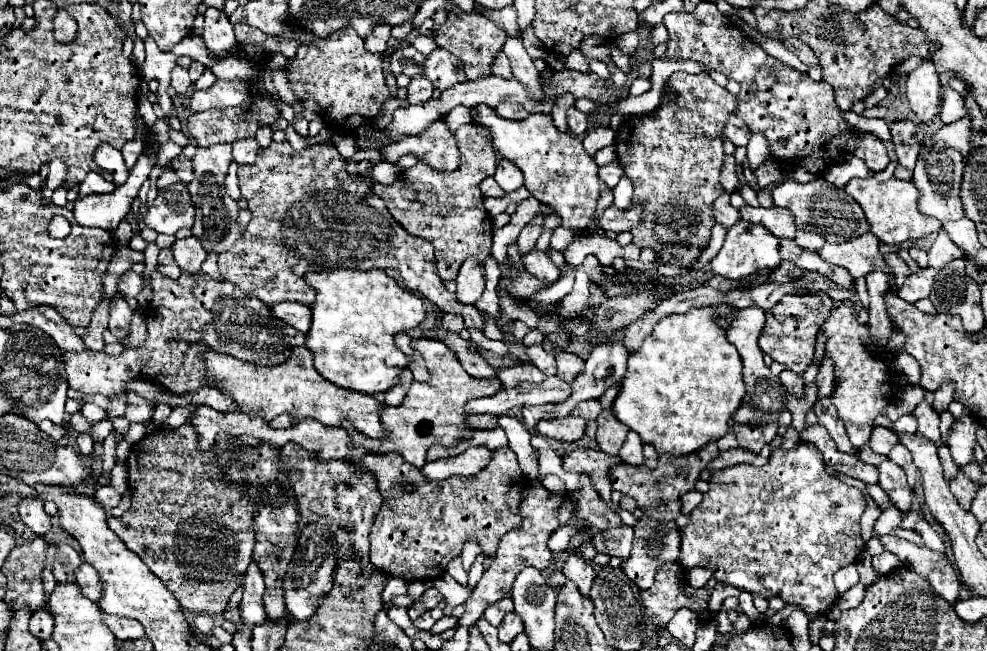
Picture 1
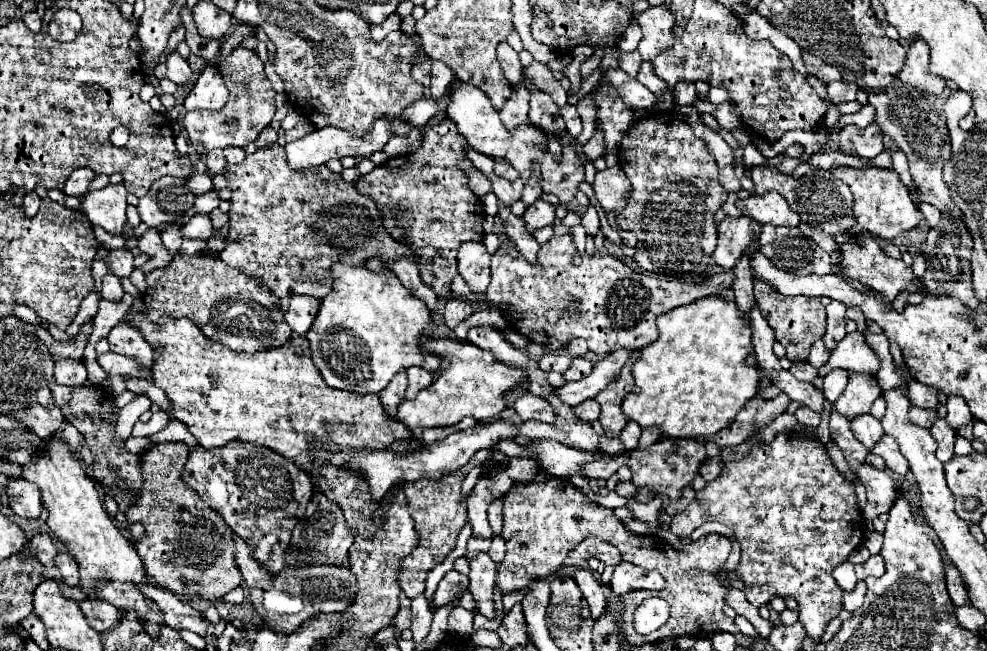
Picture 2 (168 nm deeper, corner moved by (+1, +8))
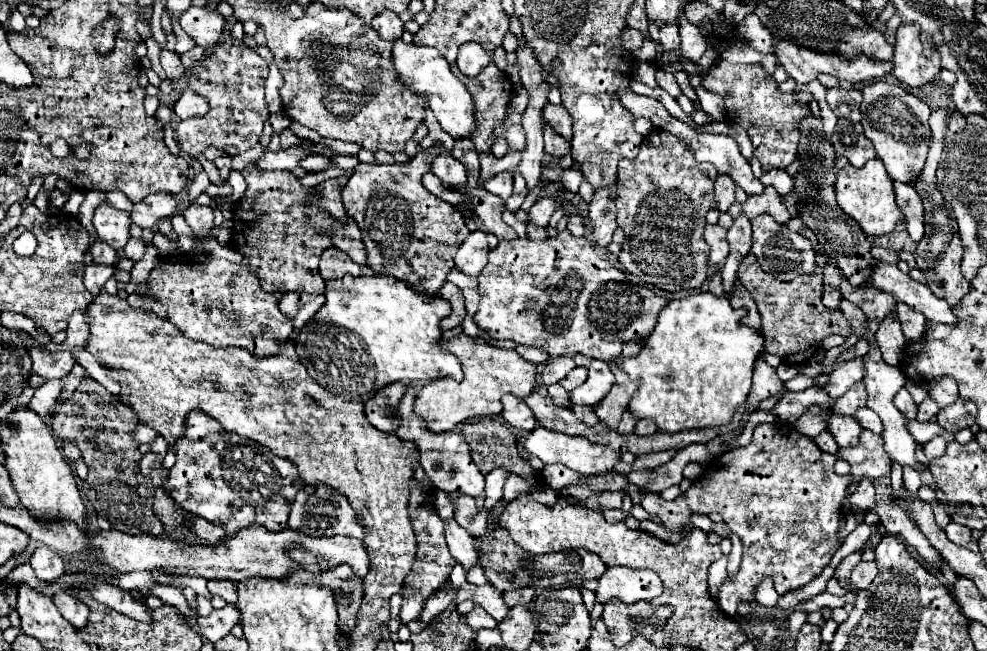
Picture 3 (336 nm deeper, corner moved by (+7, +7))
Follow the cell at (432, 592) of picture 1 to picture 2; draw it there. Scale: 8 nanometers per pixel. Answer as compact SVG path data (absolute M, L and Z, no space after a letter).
M455 570L447 572L443 576L443 580L439 582L435 594L433 594L433 600L431 600L431 608L437 610L441 606L447 606L447 604L453 604L457 600L461 600L463 592L469 588L469 580L465 574L459 574Z

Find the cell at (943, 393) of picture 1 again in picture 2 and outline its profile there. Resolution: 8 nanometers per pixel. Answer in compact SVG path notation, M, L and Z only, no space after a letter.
M909 380L907 390L909 390L909 400L911 400L913 406L919 406L919 408L937 408L939 402L937 402L937 390L935 388L923 386L917 380Z

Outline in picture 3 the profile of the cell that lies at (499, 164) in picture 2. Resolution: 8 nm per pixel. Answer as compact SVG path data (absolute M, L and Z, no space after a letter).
M503 171L503 173L497 173L493 177L489 177L483 187L491 193L495 193L497 197L501 199L507 199L511 195L511 189L513 189L513 175L509 171Z

